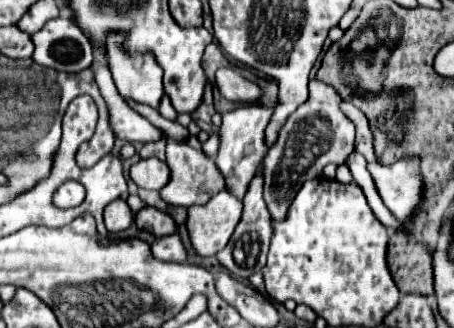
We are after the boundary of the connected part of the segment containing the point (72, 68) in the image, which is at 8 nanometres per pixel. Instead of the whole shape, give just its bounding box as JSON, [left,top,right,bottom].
[32,16,92,72]

